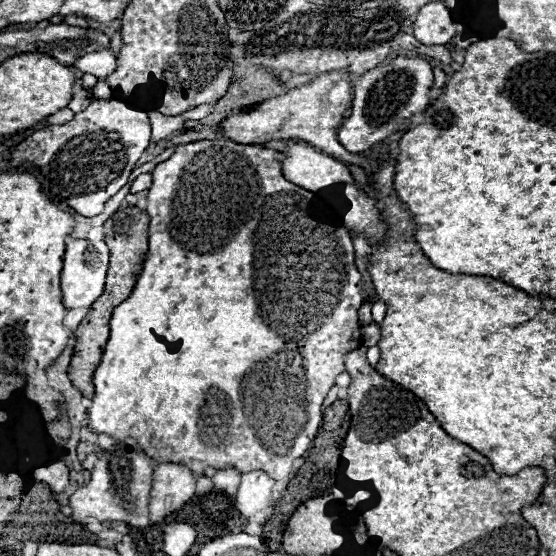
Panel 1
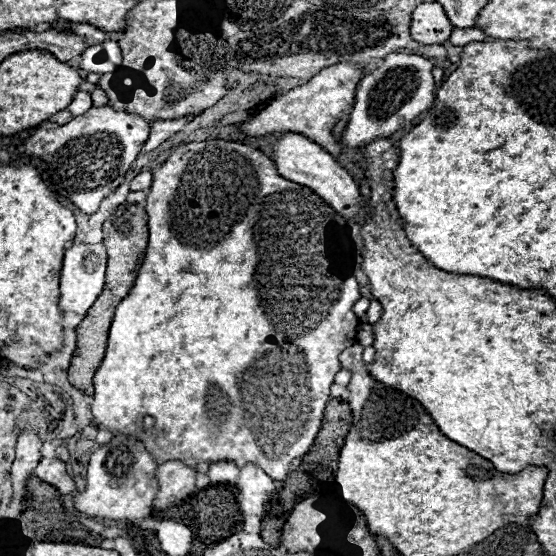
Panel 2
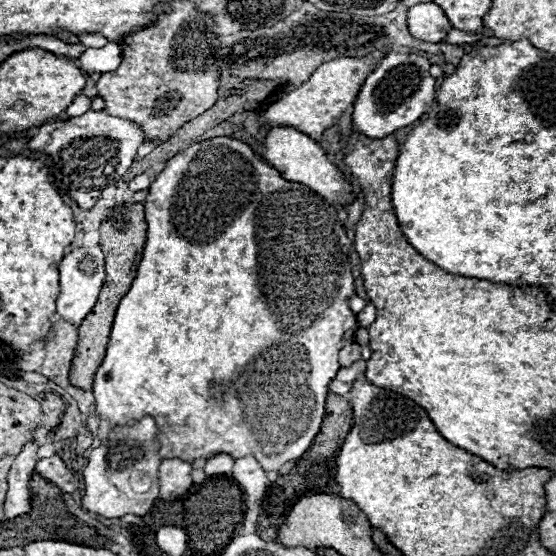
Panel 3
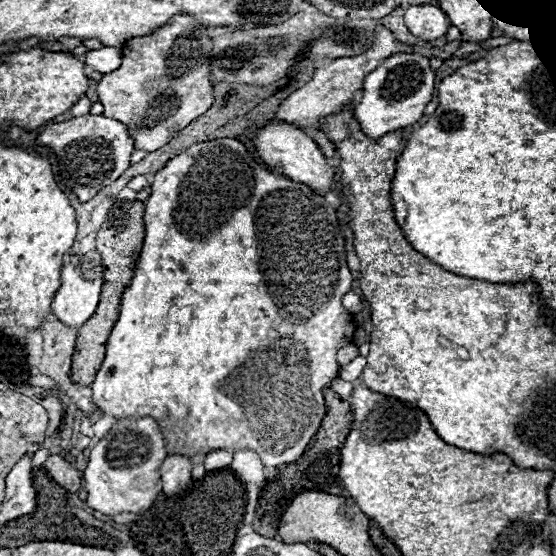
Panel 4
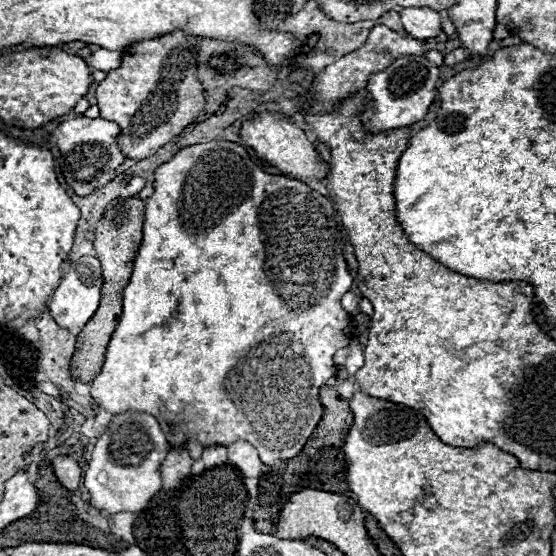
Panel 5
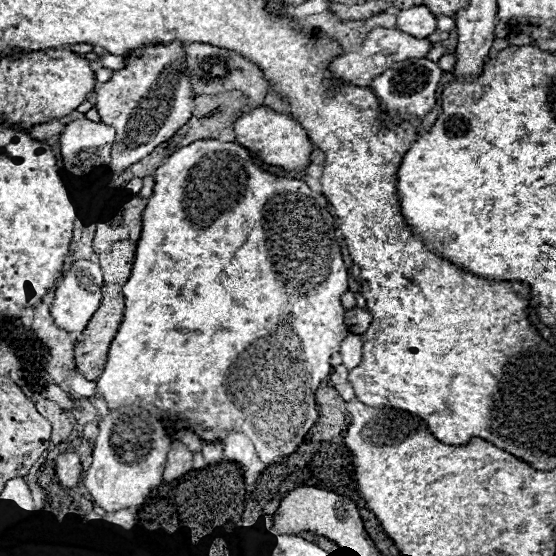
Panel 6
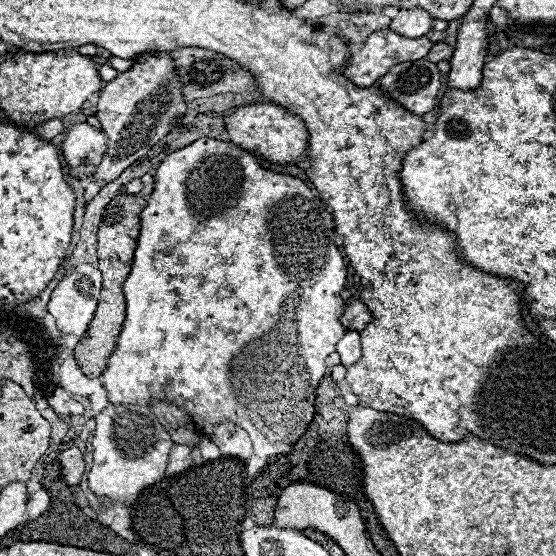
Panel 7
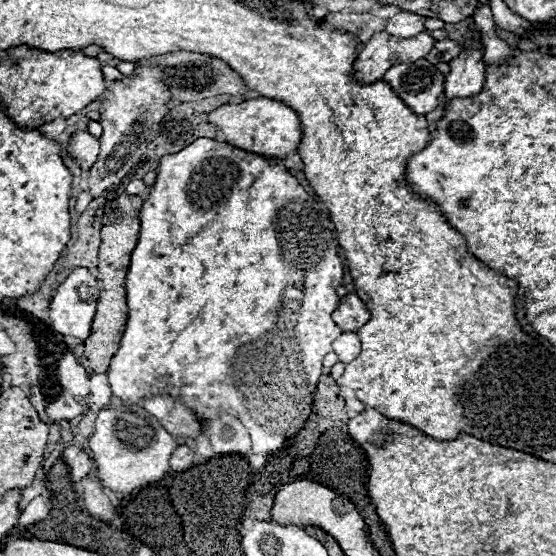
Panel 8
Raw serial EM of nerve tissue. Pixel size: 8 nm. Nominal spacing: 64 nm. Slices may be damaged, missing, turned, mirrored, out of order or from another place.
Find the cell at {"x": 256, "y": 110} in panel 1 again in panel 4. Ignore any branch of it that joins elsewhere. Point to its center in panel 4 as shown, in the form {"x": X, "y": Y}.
{"x": 334, "y": 86}

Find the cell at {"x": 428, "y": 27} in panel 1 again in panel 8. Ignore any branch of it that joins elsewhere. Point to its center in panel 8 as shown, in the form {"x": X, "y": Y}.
{"x": 406, "y": 25}

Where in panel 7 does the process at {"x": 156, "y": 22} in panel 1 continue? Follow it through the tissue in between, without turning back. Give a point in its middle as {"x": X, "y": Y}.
{"x": 137, "y": 108}

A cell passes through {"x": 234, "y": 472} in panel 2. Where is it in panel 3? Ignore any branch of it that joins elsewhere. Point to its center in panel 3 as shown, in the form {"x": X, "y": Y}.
{"x": 222, "y": 464}

